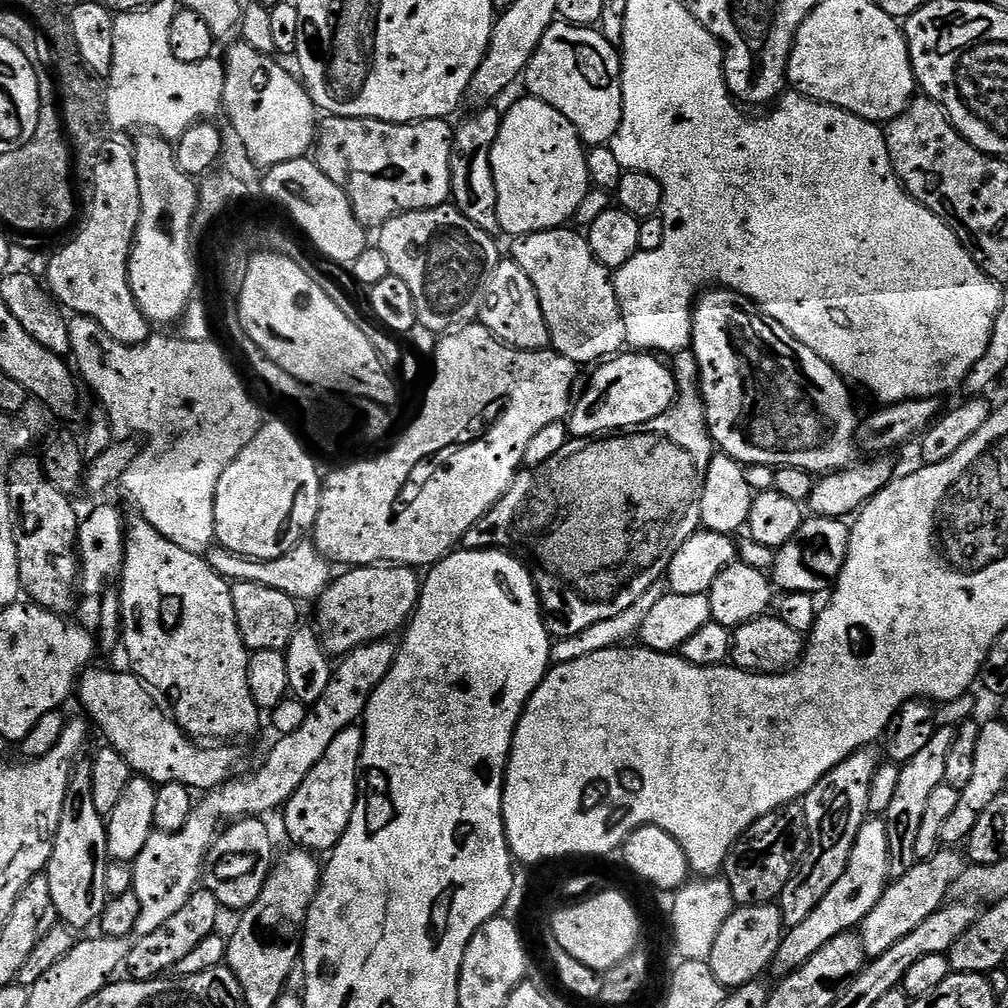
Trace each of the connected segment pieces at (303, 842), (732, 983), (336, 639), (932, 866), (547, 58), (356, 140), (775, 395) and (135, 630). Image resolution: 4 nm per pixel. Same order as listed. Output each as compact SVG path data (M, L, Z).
M353 726L342 730L342 734L330 742L326 754L322 754L318 766L306 774L306 782L298 786L298 790L284 805L284 828L297 849L313 854L328 854L339 844L342 834L346 834L346 826L350 826L350 818L354 814L356 797L362 788L360 755L363 749L363 727Z
M763 904L753 908L737 907L730 918L726 918L726 926L718 930L714 950L707 960L714 970L714 978L718 978L718 982L722 982L726 990L735 990L763 977L763 972L769 971L785 931L784 919L776 904Z
M352 566L343 572L346 573L333 579L315 605L318 635L325 649L336 658L363 644L395 637L395 632L411 621L422 587L421 577L403 566Z
M959 851L935 852L928 860L917 862L902 878L889 883L878 906L874 906L874 910L870 910L870 914L866 914L866 918L860 923L858 929L865 957L875 958L886 954L886 950L890 950L890 946L894 946L894 942L898 942L902 938L906 938L906 934L918 930L918 926L922 926L922 922L926 922L926 918L930 918L930 914L934 914L939 908L944 907L952 887L955 886L956 880L964 873L966 867L965 857L961 853L959 856L956 852Z
M557 22L542 34L542 42L538 42L534 58L530 58L522 84L528 87L527 95L531 99L554 106L562 118L569 120L585 145L608 146L622 122L620 73L621 53L600 30L583 24Z
M325 115L319 121L314 145L316 165L346 194L365 230L379 230L387 220L403 212L438 208L449 203L452 194L452 149L454 128L447 119L419 120L409 124L382 122L370 118Z
M722 287L705 291L692 310L690 352L698 369L699 383L703 385L704 403L711 415L733 416L732 432L736 436L717 435L714 440L721 453L743 466L801 468L813 474L831 474L853 467L852 444L854 448L862 416L856 413L845 377L810 350L808 344L798 342L786 326L774 322L774 318L767 316L750 298Z
M137 518L129 523L126 528L126 541L124 544L124 571L118 580L120 595L122 625L122 648L128 651L128 660L131 671L135 672L149 688L157 693L165 692L172 699L171 715L177 724L188 733L189 736L200 742L240 742L243 736L252 736L260 728L260 716L262 709L256 705L250 690L248 681L248 658L250 649L244 645L242 634L238 630L238 622L234 614L234 598L232 597L232 584L209 566L207 559L198 554L190 554L190 550L182 550L182 546L176 546L158 532L148 520Z

